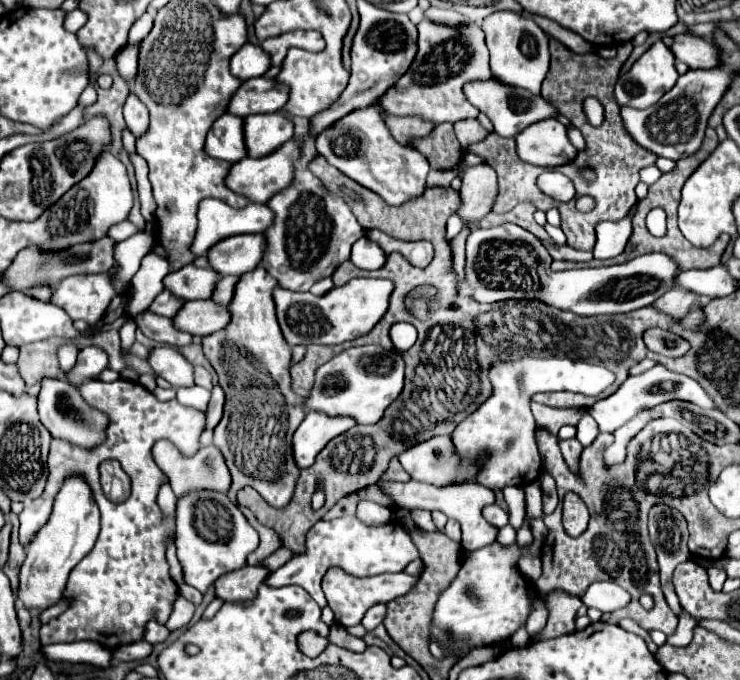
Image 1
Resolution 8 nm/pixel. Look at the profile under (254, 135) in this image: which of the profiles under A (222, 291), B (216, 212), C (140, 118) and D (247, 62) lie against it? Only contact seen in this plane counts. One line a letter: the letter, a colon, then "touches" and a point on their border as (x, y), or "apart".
A: apart
B: apart
C: apart
D: apart

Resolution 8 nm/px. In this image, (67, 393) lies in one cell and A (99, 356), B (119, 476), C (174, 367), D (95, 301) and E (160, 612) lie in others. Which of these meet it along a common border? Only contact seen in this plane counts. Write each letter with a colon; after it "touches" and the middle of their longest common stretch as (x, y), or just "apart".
A: touches (71, 383)
B: apart
C: apart
D: apart
E: touches (97, 410)

